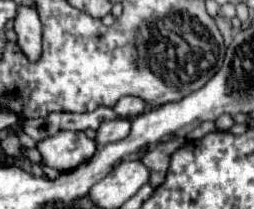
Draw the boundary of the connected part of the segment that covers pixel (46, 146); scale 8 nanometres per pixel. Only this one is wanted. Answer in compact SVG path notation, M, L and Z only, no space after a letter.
M59 132L57 136L41 140L37 148L43 154L43 164L59 172L75 170L77 166L87 162L97 150L95 142L83 132Z

